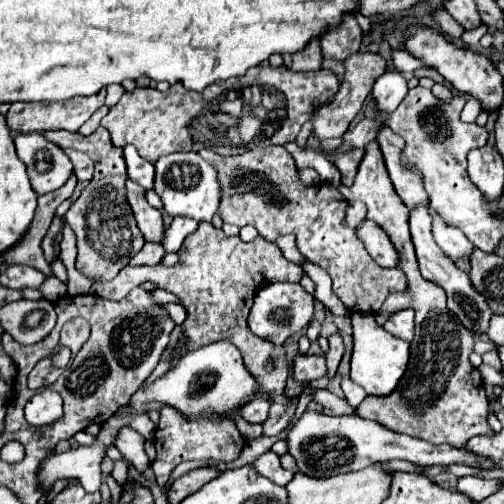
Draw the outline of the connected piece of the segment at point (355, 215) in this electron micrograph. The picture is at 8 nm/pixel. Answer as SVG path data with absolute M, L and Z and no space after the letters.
M357 203L357 205L349 205L349 207L347 207L347 219L345 219L345 225L349 225L351 229L359 227L361 221L365 221L365 219L367 219L365 205L361 207L361 203Z

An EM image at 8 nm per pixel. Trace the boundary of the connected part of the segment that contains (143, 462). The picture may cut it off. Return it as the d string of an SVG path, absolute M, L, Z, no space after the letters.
M131 427L121 429L115 445L121 451L121 455L127 461L131 461L139 471L145 471L149 467L149 457L145 453L145 437L139 435L135 429Z

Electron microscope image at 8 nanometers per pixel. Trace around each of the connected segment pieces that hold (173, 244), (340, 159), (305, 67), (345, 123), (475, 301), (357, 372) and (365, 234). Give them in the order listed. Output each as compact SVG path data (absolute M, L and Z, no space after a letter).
M175 217L173 223L167 227L165 231L165 237L163 237L163 249L167 253L171 251L179 251L179 247L183 245L183 239L195 231L199 227L199 223L195 219L187 219L187 217Z
M349 149L345 153L335 153L335 151L327 151L327 157L331 159L331 163L339 169L341 173L341 183L343 185L353 185L353 179L357 175L357 167L363 159L363 149Z
M313 41L309 47L305 47L303 51L299 53L293 53L293 55L285 55L285 67L291 69L291 71L319 71L323 69L321 63L323 63L323 55L321 55L321 47L317 41Z
M355 53L345 61L345 81L341 83L339 91L335 93L335 99L331 105L321 105L315 113L313 113L313 121L315 121L315 135L319 139L331 139L331 137L343 137L345 131L349 129L351 121L359 115L365 99L369 97L373 83L379 75L383 75L387 71L387 61L377 55L377 53Z
M417 207L411 211L411 237L415 243L415 251L417 251L417 261L421 267L421 275L433 283L437 283L439 287L445 289L447 293L447 307L453 311L453 315L457 315L457 319L475 335L483 335L489 329L489 319L493 315L493 311L489 309L485 297L481 293L475 291L471 279L467 273L463 273L461 269L457 269L457 265L437 247L433 235L431 235L431 215L427 207Z
M351 313L353 319L353 359L351 359L351 379L359 383L367 395L385 397L397 389L399 379L405 375L409 363L409 343L393 337L381 325L375 323L373 315Z
M365 221L359 229L357 235L361 237L361 241L365 243L365 249L369 251L369 255L381 265L381 267L399 267L399 255L397 249L393 247L389 235L385 235L385 231L371 221Z

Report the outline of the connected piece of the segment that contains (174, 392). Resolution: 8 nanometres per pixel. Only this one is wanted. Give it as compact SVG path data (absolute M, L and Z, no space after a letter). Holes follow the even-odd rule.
M217 341L217 343L205 345L205 347L197 349L197 351L185 353L175 363L175 367L171 367L163 377L159 377L153 383L141 387L133 395L133 399L129 401L129 407L131 407L133 413L149 413L147 405L149 403L159 403L163 407L173 407L175 411L179 411L189 421L193 421L193 419L231 419L231 421L235 421L239 433L247 441L251 441L255 437L259 437L261 431L257 431L255 425L251 425L245 419L241 419L239 409L245 407L245 403L257 399L257 397L267 399L271 403L277 403L277 399L279 399L279 395L265 393L265 391L259 389L257 381L247 371L239 349L233 343ZM195 383L205 383L207 389L193 391Z

